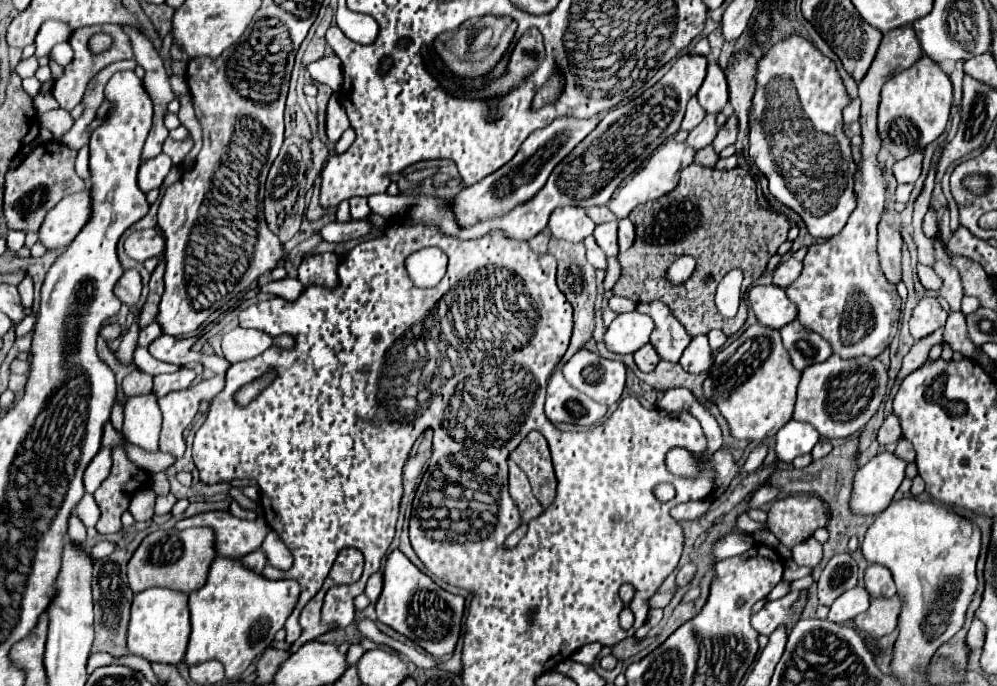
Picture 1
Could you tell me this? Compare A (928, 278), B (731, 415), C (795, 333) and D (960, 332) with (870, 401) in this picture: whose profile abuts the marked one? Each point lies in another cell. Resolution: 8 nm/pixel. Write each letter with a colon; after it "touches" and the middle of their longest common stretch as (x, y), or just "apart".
A: apart
B: touches (796, 394)
C: touches (817, 362)
D: apart

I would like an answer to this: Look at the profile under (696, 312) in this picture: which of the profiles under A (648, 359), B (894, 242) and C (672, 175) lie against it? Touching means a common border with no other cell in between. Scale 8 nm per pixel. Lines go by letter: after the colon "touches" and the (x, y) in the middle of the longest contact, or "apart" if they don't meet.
A: apart
B: apart
C: touches (662, 195)

